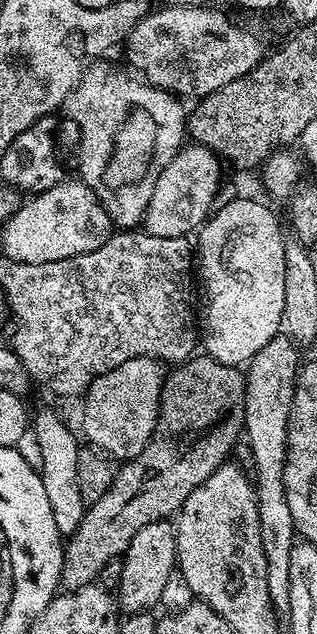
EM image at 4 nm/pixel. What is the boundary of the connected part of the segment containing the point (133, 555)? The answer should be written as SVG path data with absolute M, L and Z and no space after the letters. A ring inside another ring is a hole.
M171 521L146 524L138 536L130 540L128 550L122 556L122 576L118 589L118 606L125 615L142 614L153 609L162 596L162 590L172 570L178 566L176 527Z

